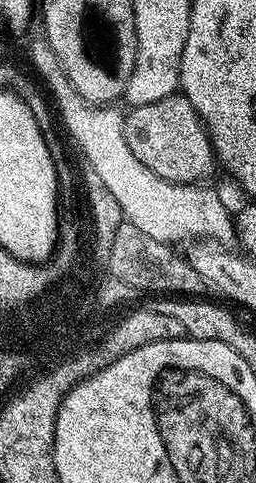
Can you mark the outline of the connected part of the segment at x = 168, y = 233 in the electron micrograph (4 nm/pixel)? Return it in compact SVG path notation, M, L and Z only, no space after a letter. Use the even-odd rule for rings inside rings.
M37 30L32 33L29 39L29 59L32 67L37 71L36 76L45 81L46 90L52 99L57 103L56 112L60 113L64 127L67 129L70 137L75 141L78 149L85 157L85 163L95 171L108 190L116 198L117 203L123 213L124 220L135 225L141 233L161 242L167 242L171 245L177 244L177 241L199 241L206 239L212 242L218 242L222 245L232 242L236 238L236 224L232 212L228 211L220 195L213 189L207 187L208 184L189 184L169 182L158 174L152 173L133 153L127 148L127 141L123 137L123 125L125 124L124 112L119 111L115 105L94 105L89 104L81 97L78 91L70 83L70 79L63 73L62 66L59 65L59 59L55 55L54 49L44 32Z

